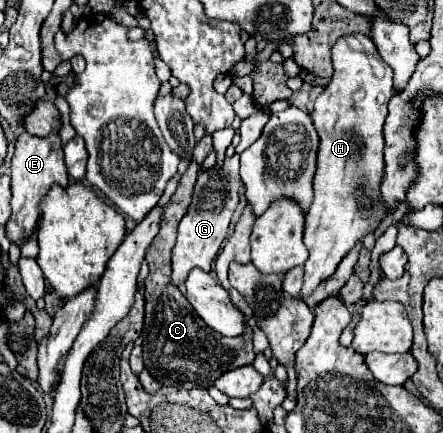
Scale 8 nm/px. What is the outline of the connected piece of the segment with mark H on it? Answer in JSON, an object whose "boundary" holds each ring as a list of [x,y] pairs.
{"boundary":[[[364,34],[338,38],[332,48],[332,62],[334,76],[328,88],[316,98],[314,112],[310,114],[320,136],[320,148],[312,178],[314,200],[306,214],[304,244],[310,258],[304,264],[306,274],[300,296],[312,294],[356,242],[374,234],[386,218],[384,206],[380,206],[380,182],[384,174],[382,126],[388,116],[388,100],[394,94],[392,70],[378,56],[374,42]]]}

